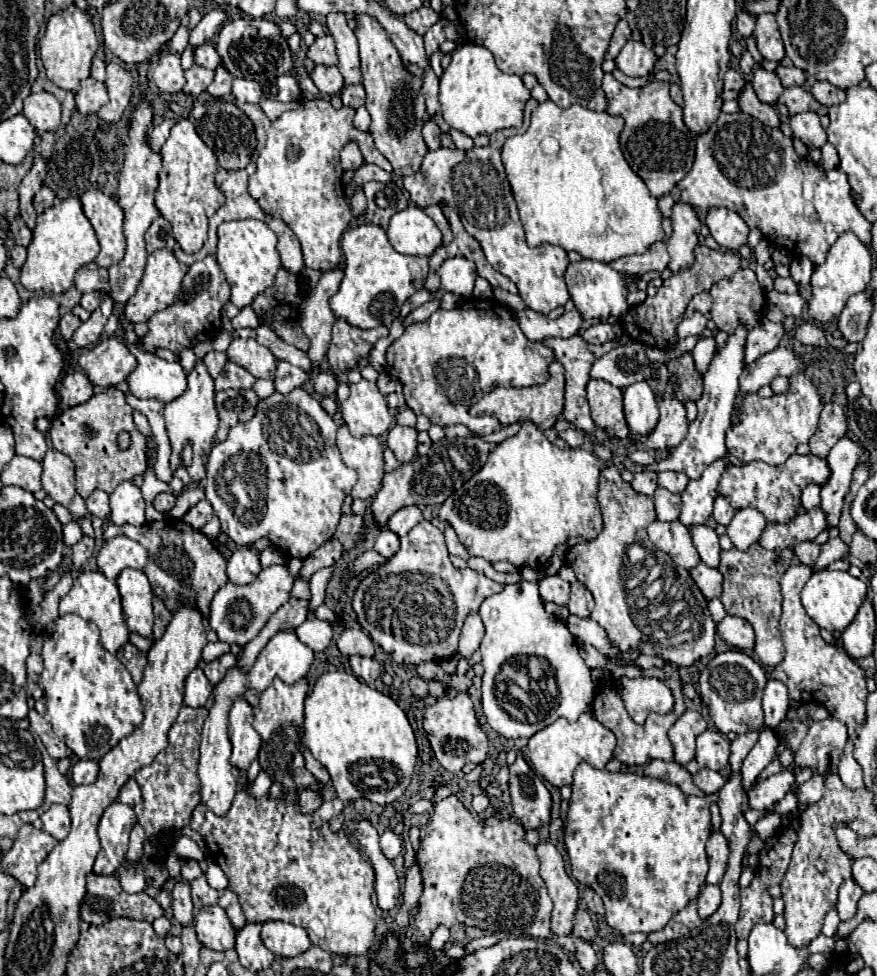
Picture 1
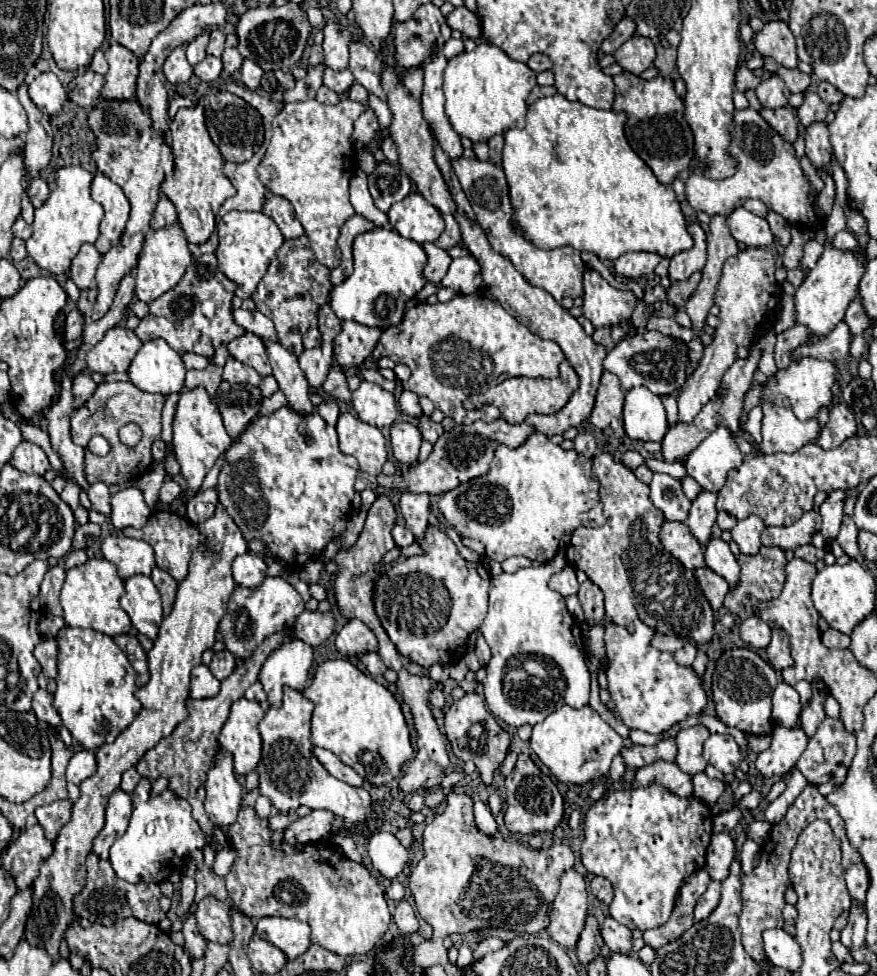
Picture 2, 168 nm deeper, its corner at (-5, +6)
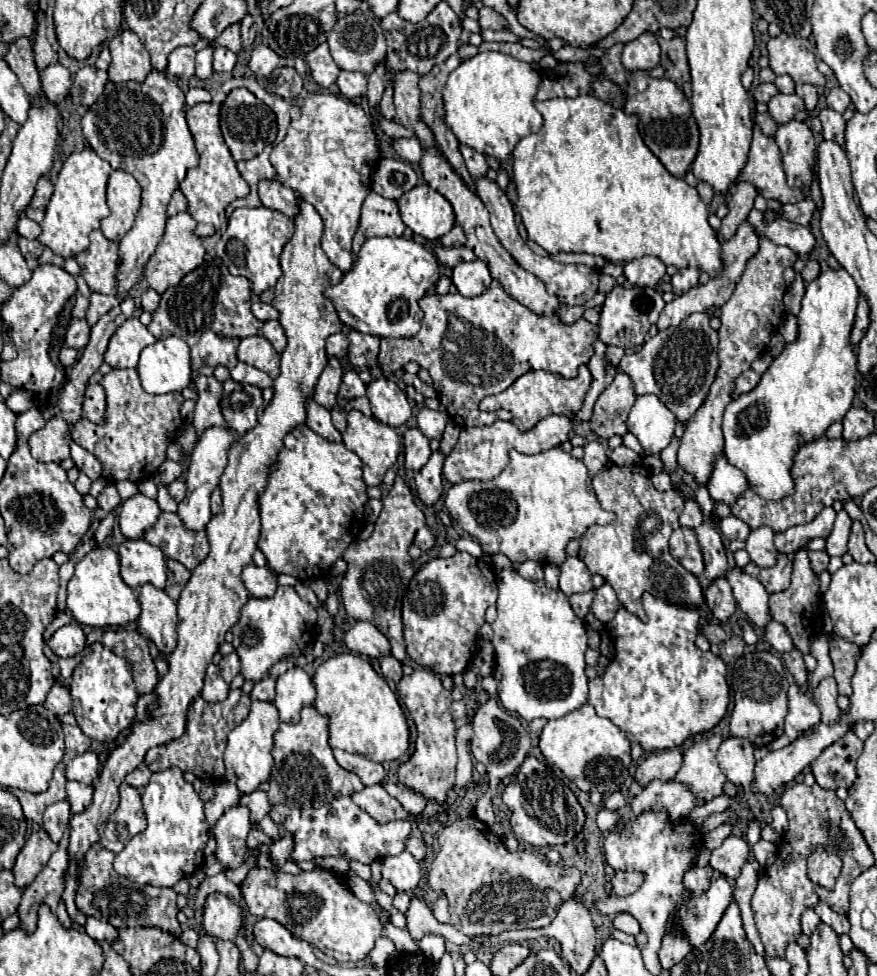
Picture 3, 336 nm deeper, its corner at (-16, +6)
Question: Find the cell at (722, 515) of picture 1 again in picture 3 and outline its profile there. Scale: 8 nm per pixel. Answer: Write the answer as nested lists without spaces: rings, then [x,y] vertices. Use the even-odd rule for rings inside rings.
[[[734,515],[720,521],[720,531],[722,531],[722,535],[728,537],[730,541],[734,541],[734,539],[746,541],[748,535],[750,535],[750,527],[748,527],[742,519],[738,519],[738,517],[734,517]]]

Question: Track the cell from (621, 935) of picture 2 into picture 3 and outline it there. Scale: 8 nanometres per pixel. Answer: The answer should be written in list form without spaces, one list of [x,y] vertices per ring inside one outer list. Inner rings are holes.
[[[618,913],[614,917],[614,927],[624,931],[624,933],[630,933],[630,935],[638,935],[640,933],[640,925],[630,913]]]

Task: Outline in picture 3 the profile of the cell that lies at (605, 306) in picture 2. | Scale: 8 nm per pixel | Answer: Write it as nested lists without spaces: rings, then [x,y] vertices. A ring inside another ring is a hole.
[[[616,285],[600,311],[600,341],[604,345],[616,345],[616,347],[638,347],[644,343],[644,337],[650,329],[650,325],[654,325],[658,321],[660,311],[664,309],[664,299],[656,289],[650,287],[630,287],[624,289],[620,285]]]

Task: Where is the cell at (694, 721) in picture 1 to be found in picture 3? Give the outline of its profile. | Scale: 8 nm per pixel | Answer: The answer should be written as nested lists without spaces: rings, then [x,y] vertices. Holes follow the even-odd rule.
[[[718,735],[694,743],[684,753],[684,763],[676,773],[676,781],[686,785],[696,795],[698,801],[710,801],[718,795],[724,795],[726,775],[718,767],[716,759],[720,743],[722,737]]]

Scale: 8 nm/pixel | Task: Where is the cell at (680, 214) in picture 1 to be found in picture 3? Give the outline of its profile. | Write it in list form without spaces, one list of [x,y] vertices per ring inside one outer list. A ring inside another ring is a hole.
[[[696,267],[680,269],[672,277],[672,291],[674,291],[674,295],[682,295],[682,293],[690,291],[692,287],[696,287],[698,285],[698,275],[700,275],[700,271]]]

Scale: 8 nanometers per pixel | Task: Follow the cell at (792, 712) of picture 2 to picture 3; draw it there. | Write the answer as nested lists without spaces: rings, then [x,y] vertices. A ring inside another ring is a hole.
[[[790,685],[788,699],[790,699],[790,703],[788,703],[788,715],[785,718],[784,733],[766,746],[769,751],[789,745],[798,735],[802,735],[804,731],[808,731],[820,723],[820,709],[810,699],[810,695],[806,695],[798,689],[798,685]]]

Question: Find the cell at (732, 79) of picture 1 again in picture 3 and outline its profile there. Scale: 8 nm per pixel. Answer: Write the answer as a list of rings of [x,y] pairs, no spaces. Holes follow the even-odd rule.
[[[760,83],[760,85],[754,87],[752,95],[754,95],[756,103],[768,103],[774,95],[778,95],[778,89],[776,89],[776,85],[764,85],[764,83]]]

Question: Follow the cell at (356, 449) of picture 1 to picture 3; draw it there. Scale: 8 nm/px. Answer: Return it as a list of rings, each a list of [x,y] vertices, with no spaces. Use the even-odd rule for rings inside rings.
[[[356,409],[348,411],[346,417],[348,417],[348,429],[342,435],[344,437],[344,445],[362,459],[362,471],[364,471],[362,479],[364,479],[364,483],[366,485],[380,485],[384,473],[396,463],[398,449],[400,449],[398,433],[390,425],[380,423],[374,417],[366,417],[360,411],[356,411]]]

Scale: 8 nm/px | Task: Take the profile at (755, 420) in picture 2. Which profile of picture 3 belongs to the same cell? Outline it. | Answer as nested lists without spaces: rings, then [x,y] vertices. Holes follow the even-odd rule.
[[[828,269],[818,279],[810,281],[802,297],[802,309],[798,313],[798,337],[792,343],[786,343],[784,351],[770,363],[760,383],[752,391],[734,399],[724,411],[724,455],[728,463],[746,475],[748,485],[762,499],[780,501],[794,493],[794,479],[790,469],[800,445],[824,437],[826,429],[834,421],[842,421],[852,407],[856,395],[856,349],[850,343],[850,331],[854,327],[858,295],[860,291],[854,279],[844,269]]]

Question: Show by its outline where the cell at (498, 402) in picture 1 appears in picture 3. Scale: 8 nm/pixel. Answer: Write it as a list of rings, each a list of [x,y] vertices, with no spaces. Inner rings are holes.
[[[586,365],[580,367],[576,379],[564,379],[550,371],[528,371],[522,377],[518,377],[506,391],[482,399],[480,409],[482,411],[506,409],[512,413],[512,421],[520,431],[530,431],[540,419],[544,419],[548,415],[574,417],[582,407],[582,401],[584,401],[586,391],[590,389],[590,383],[592,383],[592,375]]]

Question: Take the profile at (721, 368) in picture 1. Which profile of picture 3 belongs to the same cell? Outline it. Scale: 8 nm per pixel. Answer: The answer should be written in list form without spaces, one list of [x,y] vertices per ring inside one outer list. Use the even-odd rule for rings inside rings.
[[[726,457],[716,459],[714,463],[714,471],[712,471],[712,479],[708,483],[708,491],[710,497],[718,503],[726,503],[726,505],[734,505],[736,499],[748,489],[748,481],[744,479],[744,473],[736,467],[732,467]]]

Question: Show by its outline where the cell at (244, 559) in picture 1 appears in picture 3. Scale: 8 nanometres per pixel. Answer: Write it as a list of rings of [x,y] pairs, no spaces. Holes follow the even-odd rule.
[[[248,565],[242,571],[242,581],[244,587],[248,589],[250,597],[256,599],[266,599],[272,597],[276,593],[276,573],[270,567],[256,567],[256,565]]]

